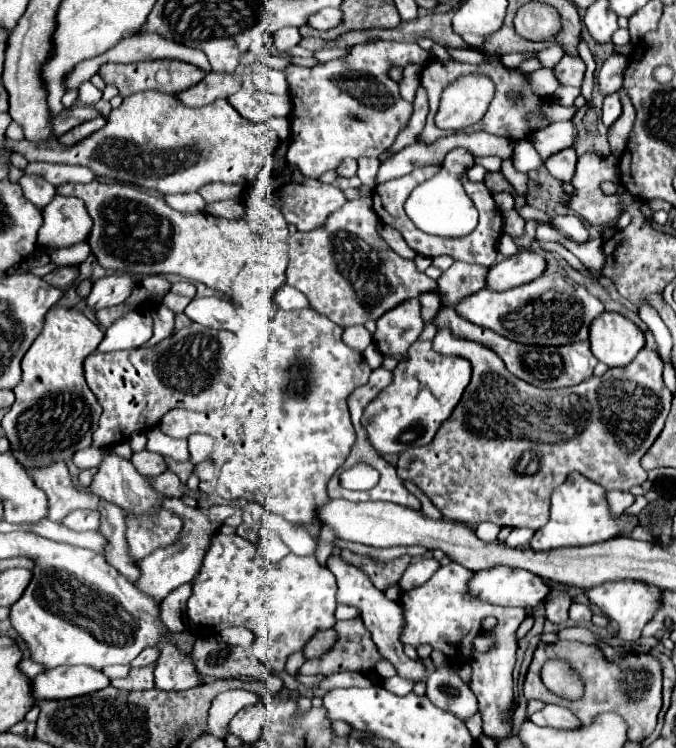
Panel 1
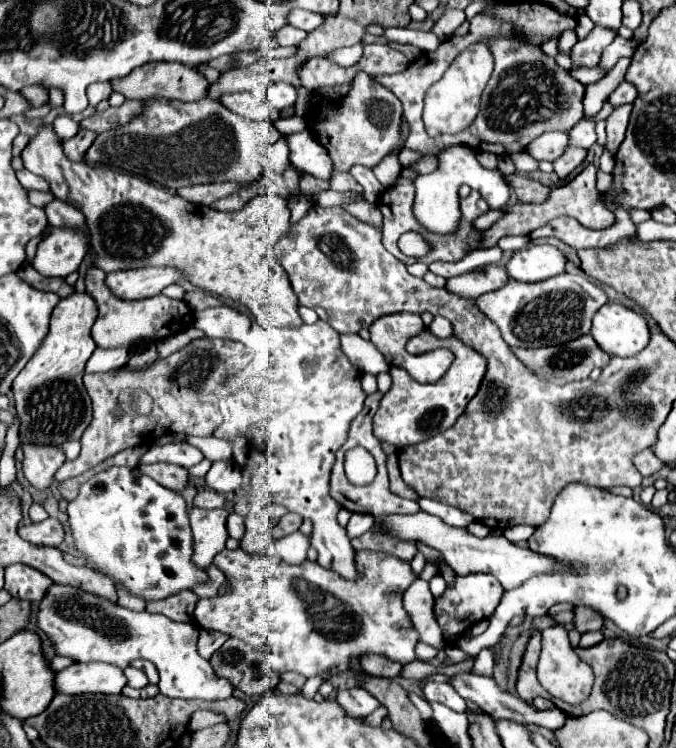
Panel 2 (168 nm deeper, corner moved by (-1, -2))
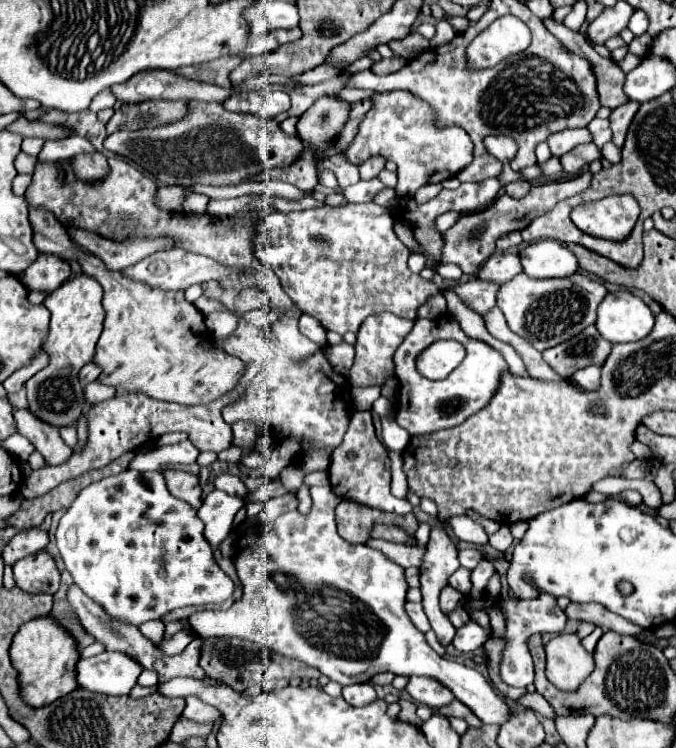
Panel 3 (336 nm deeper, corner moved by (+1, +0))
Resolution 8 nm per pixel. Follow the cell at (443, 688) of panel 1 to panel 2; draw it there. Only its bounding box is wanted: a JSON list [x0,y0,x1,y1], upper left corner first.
[423,682,467,712]

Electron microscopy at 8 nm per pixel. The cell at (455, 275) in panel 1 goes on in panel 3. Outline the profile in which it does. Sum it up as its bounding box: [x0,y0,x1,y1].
[479,254,521,284]

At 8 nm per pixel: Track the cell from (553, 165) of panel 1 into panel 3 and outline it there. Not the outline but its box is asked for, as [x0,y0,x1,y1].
[561,142,603,174]

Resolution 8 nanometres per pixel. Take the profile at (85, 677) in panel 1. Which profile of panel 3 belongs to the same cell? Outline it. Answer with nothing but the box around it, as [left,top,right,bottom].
[77,650,143,696]

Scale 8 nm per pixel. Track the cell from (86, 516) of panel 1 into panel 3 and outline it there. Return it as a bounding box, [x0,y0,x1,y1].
[3,528,49,564]

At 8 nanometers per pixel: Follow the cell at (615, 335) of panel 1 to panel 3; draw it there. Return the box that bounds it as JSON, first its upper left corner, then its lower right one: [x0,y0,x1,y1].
[597,292,655,342]

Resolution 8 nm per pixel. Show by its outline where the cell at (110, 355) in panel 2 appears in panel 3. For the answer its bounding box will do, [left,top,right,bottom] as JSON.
[79,364,101,384]

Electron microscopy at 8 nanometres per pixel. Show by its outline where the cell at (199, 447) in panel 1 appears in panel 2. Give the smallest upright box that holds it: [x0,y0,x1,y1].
[187,436,231,462]

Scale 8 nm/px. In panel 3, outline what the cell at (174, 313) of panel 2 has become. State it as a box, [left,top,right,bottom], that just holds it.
[31,210,243,404]

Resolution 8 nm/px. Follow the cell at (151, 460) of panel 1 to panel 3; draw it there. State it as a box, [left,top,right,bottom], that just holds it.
[163,470,201,510]

